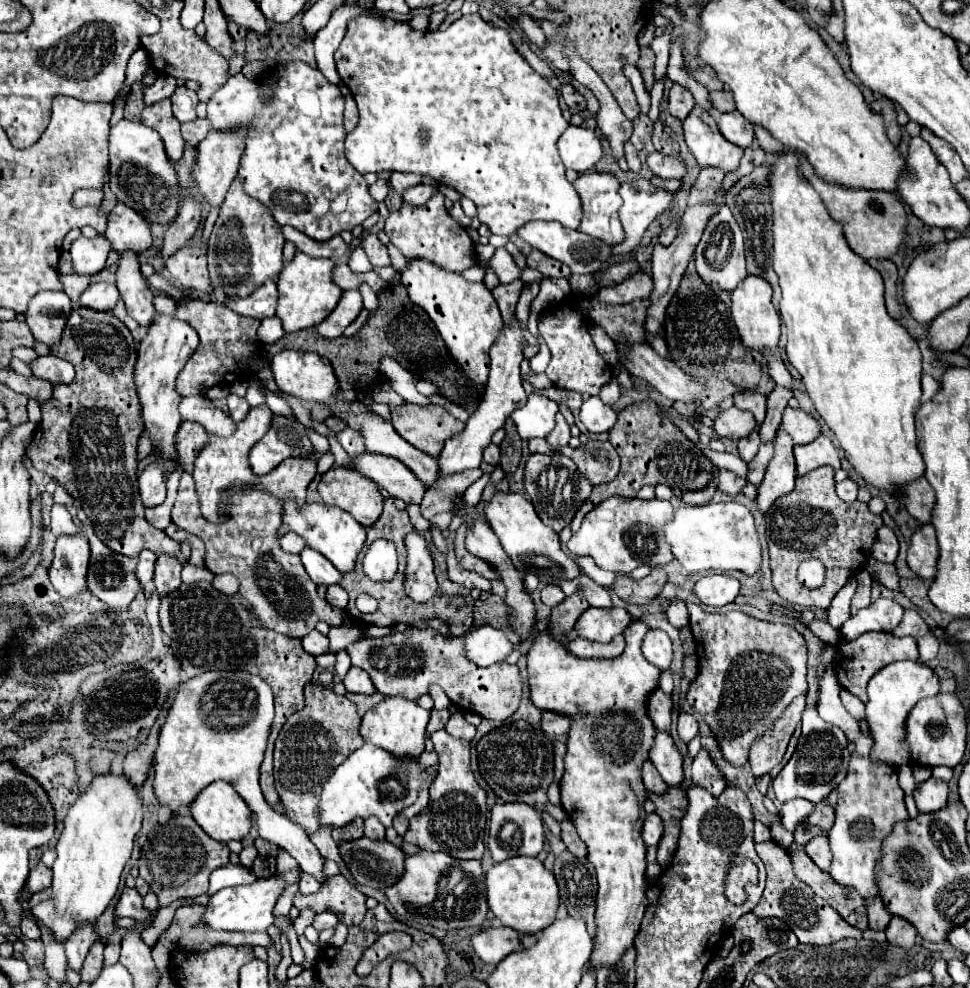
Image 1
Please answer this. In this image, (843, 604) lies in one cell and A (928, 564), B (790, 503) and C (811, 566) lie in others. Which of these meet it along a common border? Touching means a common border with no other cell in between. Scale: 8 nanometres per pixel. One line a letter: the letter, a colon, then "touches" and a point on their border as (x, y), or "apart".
A: apart
B: touches (838, 591)
C: apart

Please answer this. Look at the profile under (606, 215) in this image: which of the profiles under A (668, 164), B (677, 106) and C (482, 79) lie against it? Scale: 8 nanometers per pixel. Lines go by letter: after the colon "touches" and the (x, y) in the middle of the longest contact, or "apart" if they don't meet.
A: apart
B: apart
C: touches (580, 204)

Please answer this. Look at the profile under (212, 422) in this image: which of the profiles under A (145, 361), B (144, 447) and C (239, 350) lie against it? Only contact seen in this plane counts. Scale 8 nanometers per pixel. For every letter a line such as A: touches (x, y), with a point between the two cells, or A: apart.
A: touches (178, 410)
B: apart
C: touches (190, 395)

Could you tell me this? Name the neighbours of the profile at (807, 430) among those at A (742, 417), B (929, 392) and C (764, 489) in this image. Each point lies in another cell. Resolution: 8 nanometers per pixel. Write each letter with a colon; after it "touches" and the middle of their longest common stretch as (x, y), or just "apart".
A: apart
B: apart
C: touches (788, 435)

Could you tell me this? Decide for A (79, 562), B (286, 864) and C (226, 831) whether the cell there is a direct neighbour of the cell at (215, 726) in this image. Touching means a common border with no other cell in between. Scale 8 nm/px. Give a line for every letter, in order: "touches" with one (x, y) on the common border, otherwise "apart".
A: apart
B: touches (291, 857)
C: touches (232, 786)

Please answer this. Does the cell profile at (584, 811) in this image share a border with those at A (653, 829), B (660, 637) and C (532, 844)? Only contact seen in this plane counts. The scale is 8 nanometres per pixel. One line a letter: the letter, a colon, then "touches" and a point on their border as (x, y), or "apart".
A: touches (640, 831)
B: touches (645, 657)
C: apart

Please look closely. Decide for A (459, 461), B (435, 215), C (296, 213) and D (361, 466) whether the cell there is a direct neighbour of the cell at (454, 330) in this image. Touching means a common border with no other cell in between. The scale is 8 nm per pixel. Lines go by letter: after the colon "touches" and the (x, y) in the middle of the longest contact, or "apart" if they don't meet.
A: touches (489, 357)
B: touches (435, 263)
C: apart
D: apart

